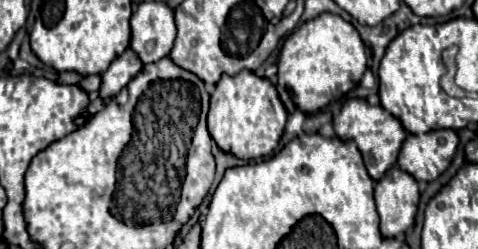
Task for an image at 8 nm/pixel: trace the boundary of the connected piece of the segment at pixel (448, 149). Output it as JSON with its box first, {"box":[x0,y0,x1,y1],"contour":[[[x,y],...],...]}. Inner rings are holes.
{"box":[398,129,458,181],"contour":[[[454,129],[408,135],[398,157],[398,165],[416,181],[434,181],[452,161],[458,145]]]}

